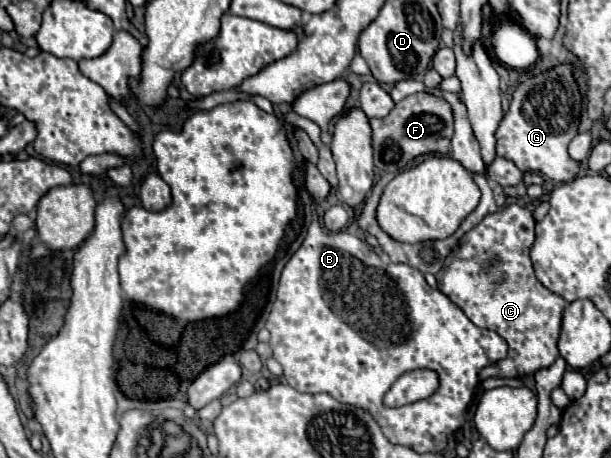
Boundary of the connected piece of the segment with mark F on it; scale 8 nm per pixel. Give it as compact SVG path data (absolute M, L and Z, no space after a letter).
M427 91L407 95L405 99L395 103L387 117L371 119L375 167L387 173L401 173L419 155L447 155L455 131L453 125L453 109L445 99L435 97Z

